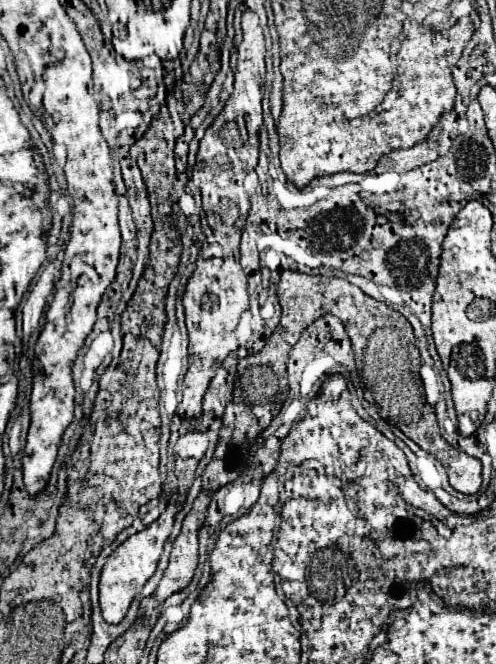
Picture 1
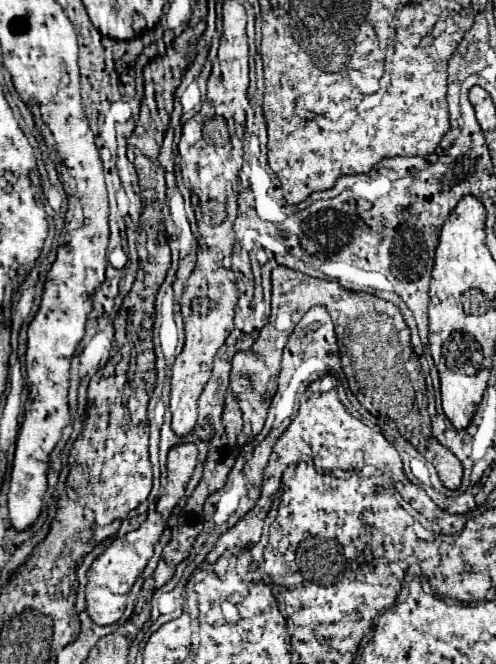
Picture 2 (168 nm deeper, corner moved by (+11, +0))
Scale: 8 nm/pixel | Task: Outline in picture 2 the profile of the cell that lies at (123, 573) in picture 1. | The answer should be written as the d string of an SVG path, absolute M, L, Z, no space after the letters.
M157 511L159 521L149 525L149 521L145 521L139 529L117 537L89 567L87 571L87 615L97 623L97 625L111 625L115 621L119 621L119 617L125 611L125 603L127 603L127 593L133 587L135 579L141 575L141 571L145 569L147 561L153 557L153 549L155 543L159 543L159 537L165 529L165 517L163 511Z

